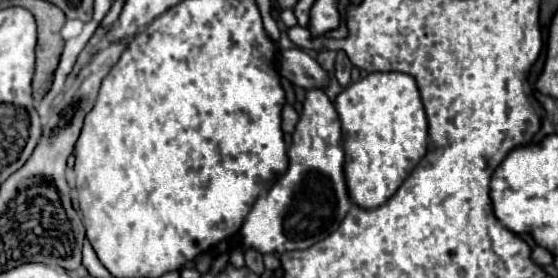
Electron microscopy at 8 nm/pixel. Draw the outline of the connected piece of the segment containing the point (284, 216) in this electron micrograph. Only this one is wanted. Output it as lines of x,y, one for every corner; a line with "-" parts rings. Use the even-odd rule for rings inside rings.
312,89
306,93
304,111
288,151
288,171
256,201
244,219
240,229
244,249
252,247
260,253
308,249
338,229
352,207
344,181
344,141
338,119
340,117
324,91

